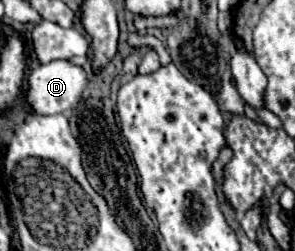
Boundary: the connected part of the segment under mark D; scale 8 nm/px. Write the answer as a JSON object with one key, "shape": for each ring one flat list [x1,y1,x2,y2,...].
{"shape":[[53,60,31,70,27,102,37,114,59,114,71,110,87,90,87,72,69,60]]}

